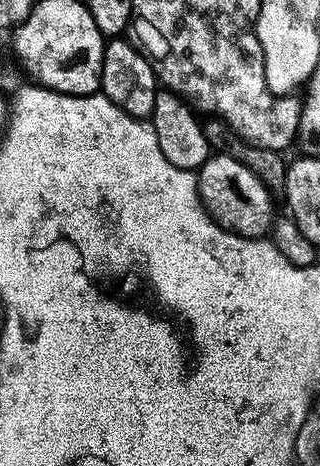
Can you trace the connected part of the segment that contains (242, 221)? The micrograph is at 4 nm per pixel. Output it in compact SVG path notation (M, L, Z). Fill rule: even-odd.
M228 153L209 156L200 169L196 170L197 190L201 203L209 216L227 231L241 237L264 238L270 232L275 220L273 201L269 189L243 163L239 163Z

